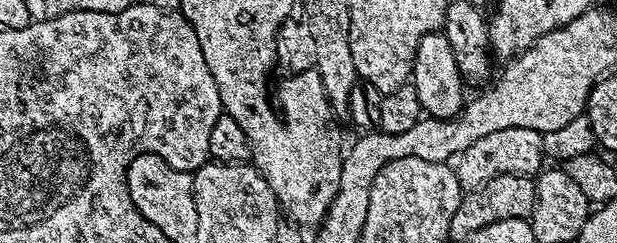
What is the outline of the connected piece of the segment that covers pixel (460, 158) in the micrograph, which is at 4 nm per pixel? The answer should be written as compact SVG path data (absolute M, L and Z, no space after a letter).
M510 126L493 134L479 138L456 157L459 186L464 192L478 192L487 182L495 178L523 178L536 181L543 171L547 157L543 150L543 136L539 130L528 127Z

